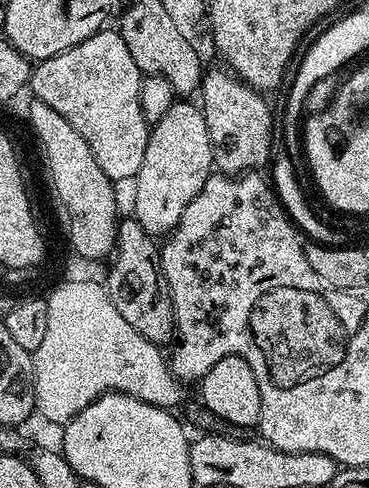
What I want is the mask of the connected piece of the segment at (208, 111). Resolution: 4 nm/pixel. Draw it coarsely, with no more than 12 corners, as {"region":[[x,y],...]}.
{"region":[[208,67],[201,107],[220,173],[262,169],[271,108],[226,67]]}

